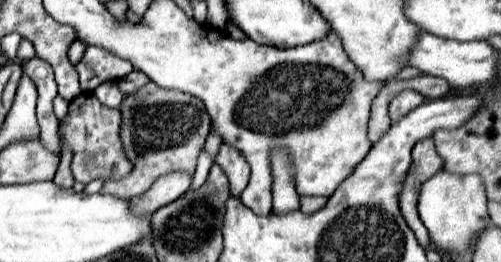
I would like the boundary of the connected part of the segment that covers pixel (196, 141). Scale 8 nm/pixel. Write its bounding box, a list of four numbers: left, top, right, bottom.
[100,83,210,199]

